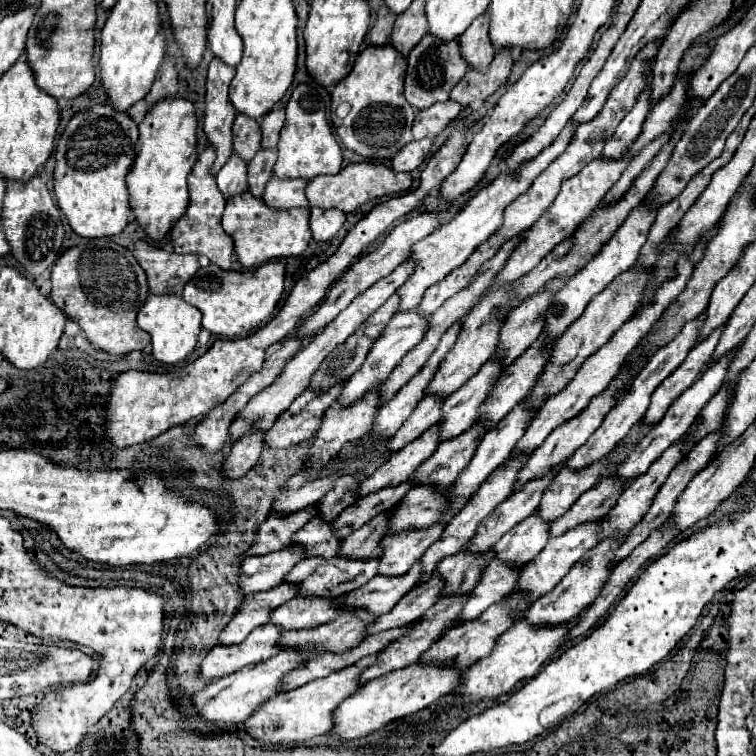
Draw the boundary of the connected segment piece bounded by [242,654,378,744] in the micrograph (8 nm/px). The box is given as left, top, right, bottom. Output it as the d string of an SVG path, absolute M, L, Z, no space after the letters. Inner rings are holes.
M372 654L368 658L362 658L358 664L348 666L340 672L334 672L326 678L320 680L312 680L306 686L300 686L296 690L278 694L274 698L270 698L270 702L264 702L250 718L246 718L246 722L242 724L242 730L256 738L262 740L266 744L292 744L292 742L304 742L310 740L318 734L328 734L332 730L332 710L350 694L354 694L360 686L356 682L358 674L370 666L374 660L378 658L378 654Z

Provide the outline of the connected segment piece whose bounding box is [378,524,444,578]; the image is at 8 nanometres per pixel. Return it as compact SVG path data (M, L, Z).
M432 524L424 530L408 530L402 534L386 536L382 542L378 574L390 578L404 576L412 568L412 564L416 564L422 558L428 546L440 538L442 530L442 524Z

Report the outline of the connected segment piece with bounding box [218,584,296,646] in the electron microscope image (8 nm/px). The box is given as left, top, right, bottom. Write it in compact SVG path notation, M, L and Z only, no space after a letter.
M282 584L282 586L276 586L274 590L248 596L236 608L234 618L224 626L222 634L218 636L218 644L230 646L230 644L242 642L242 638L246 638L254 628L268 622L272 610L276 610L280 604L288 602L294 596L296 596L294 584Z

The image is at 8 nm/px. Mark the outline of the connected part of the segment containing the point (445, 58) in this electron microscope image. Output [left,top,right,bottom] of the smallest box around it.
[406,34,468,110]

